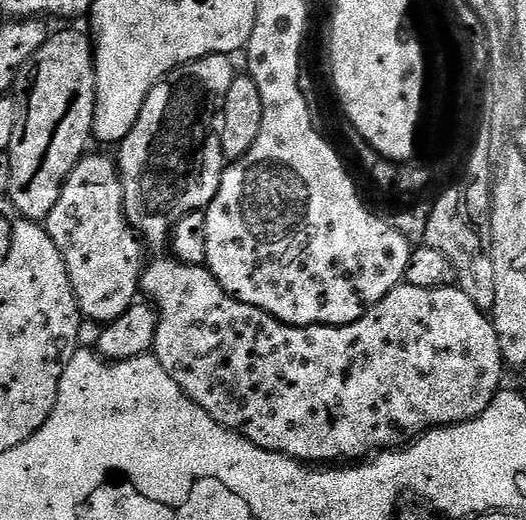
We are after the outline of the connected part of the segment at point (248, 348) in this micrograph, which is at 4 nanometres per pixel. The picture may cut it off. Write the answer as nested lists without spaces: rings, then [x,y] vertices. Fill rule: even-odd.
[[[169,254],[151,261],[150,264],[148,261],[144,265],[140,291],[144,299],[151,302],[157,315],[152,355],[165,374],[172,378],[174,384],[179,385],[222,428],[238,432],[244,440],[250,440],[263,450],[277,452],[280,456],[290,456],[292,460],[298,462],[317,462],[313,460],[357,462],[382,450],[400,449],[435,428],[443,428],[447,424],[464,424],[466,420],[475,419],[480,412],[487,410],[487,406],[503,384],[501,381],[503,361],[492,319],[478,309],[475,302],[467,298],[458,286],[420,288],[402,282],[391,290],[391,294],[387,294],[387,298],[379,301],[374,308],[370,308],[363,318],[350,324],[341,324],[337,328],[329,328],[325,324],[313,324],[310,328],[297,328],[293,324],[285,324],[255,306],[239,302],[234,296],[228,296],[223,286],[219,286],[219,282],[209,272],[208,267],[183,264]]]

